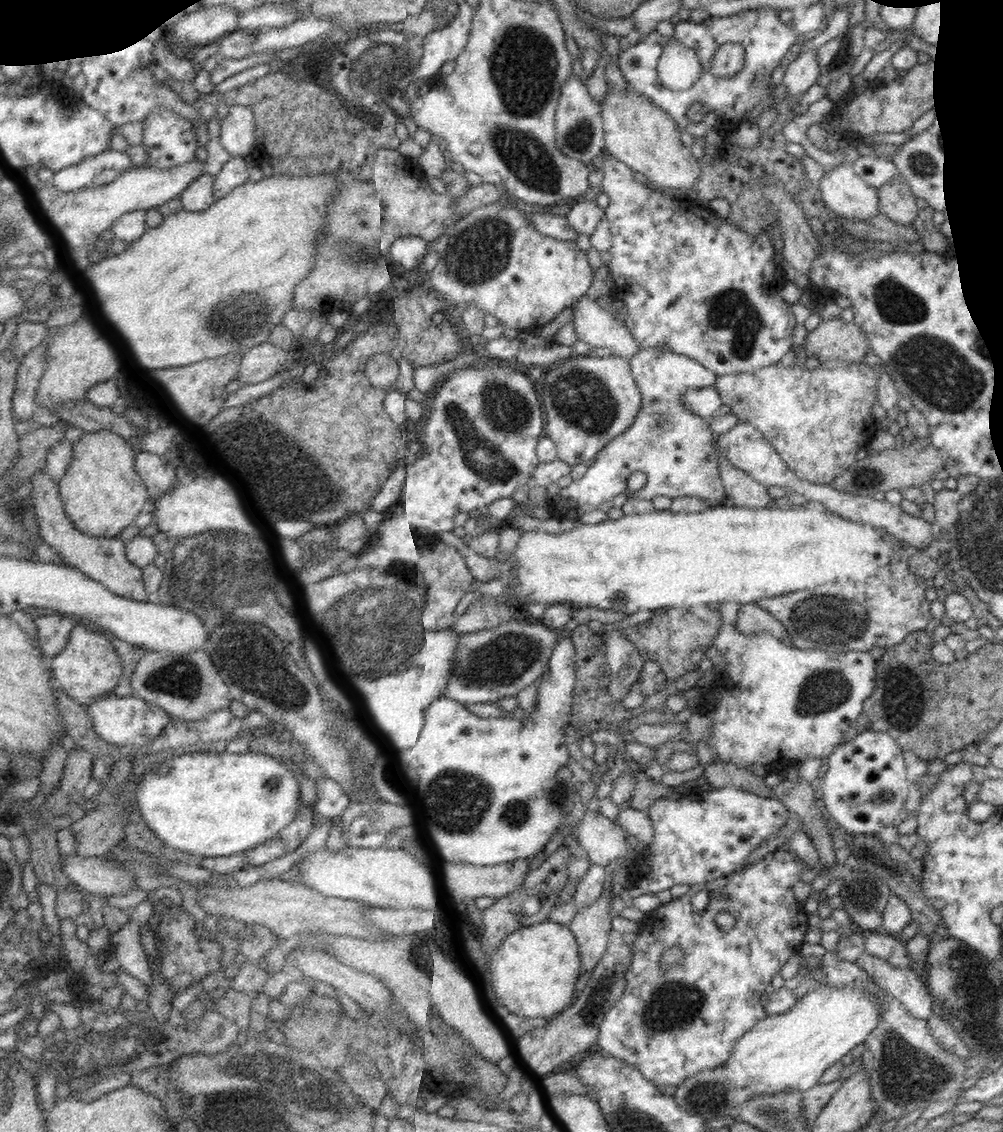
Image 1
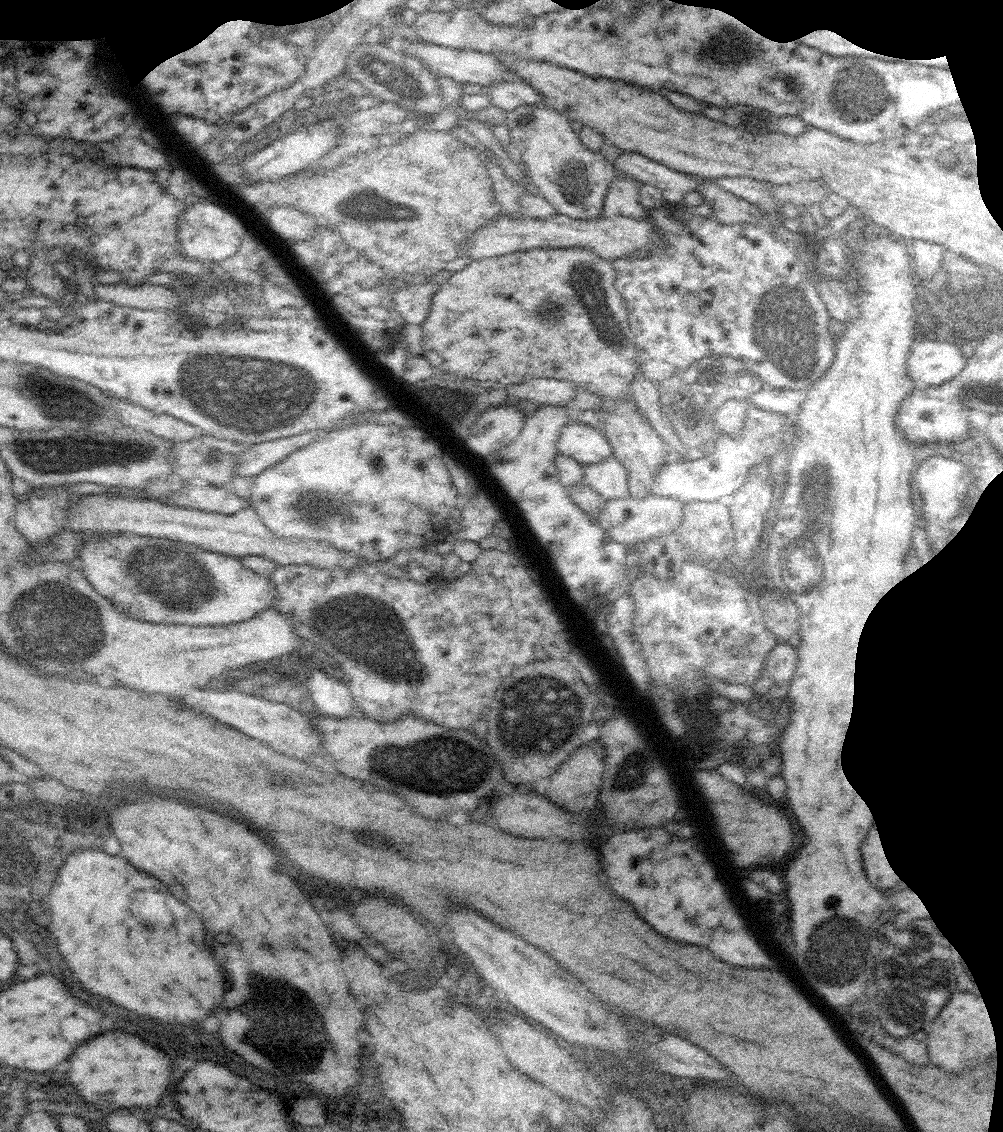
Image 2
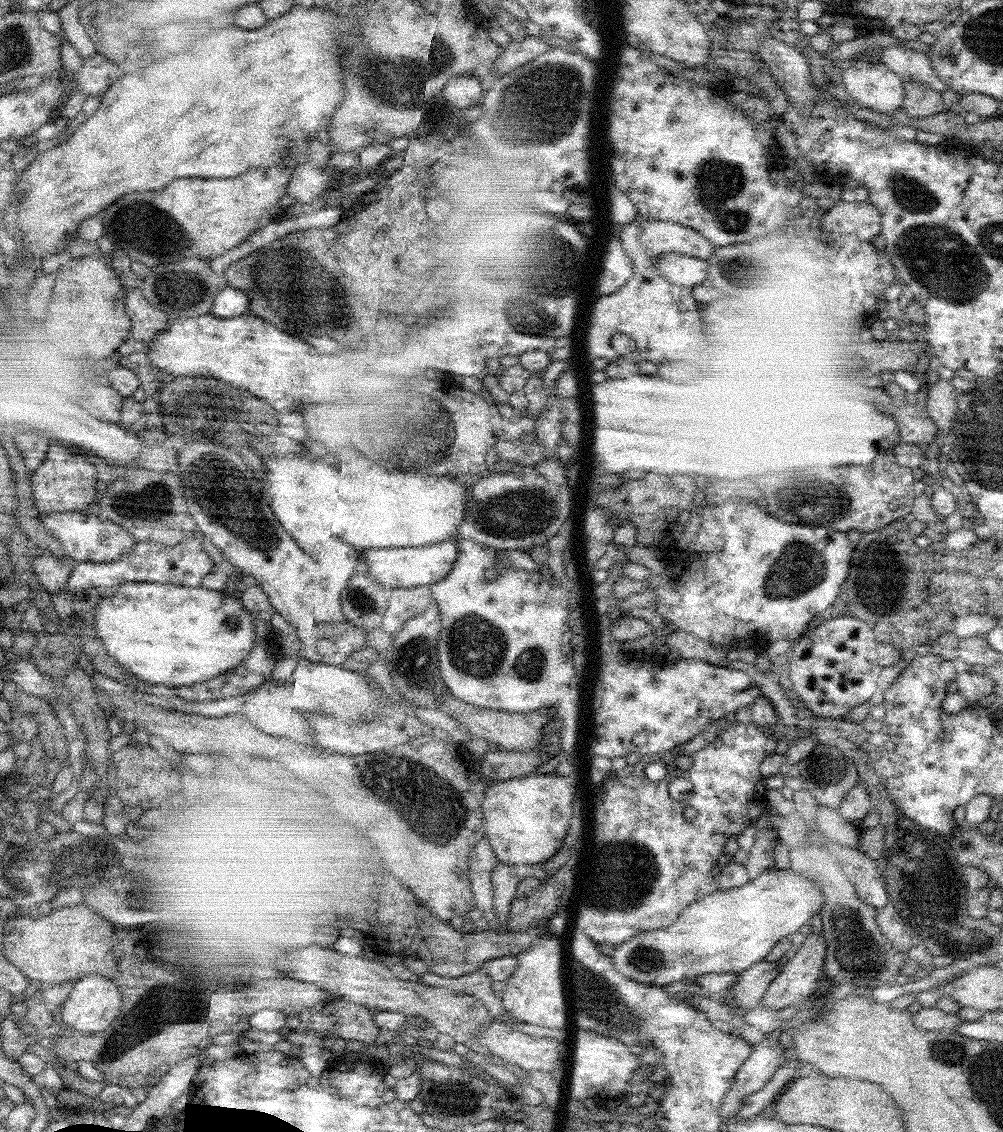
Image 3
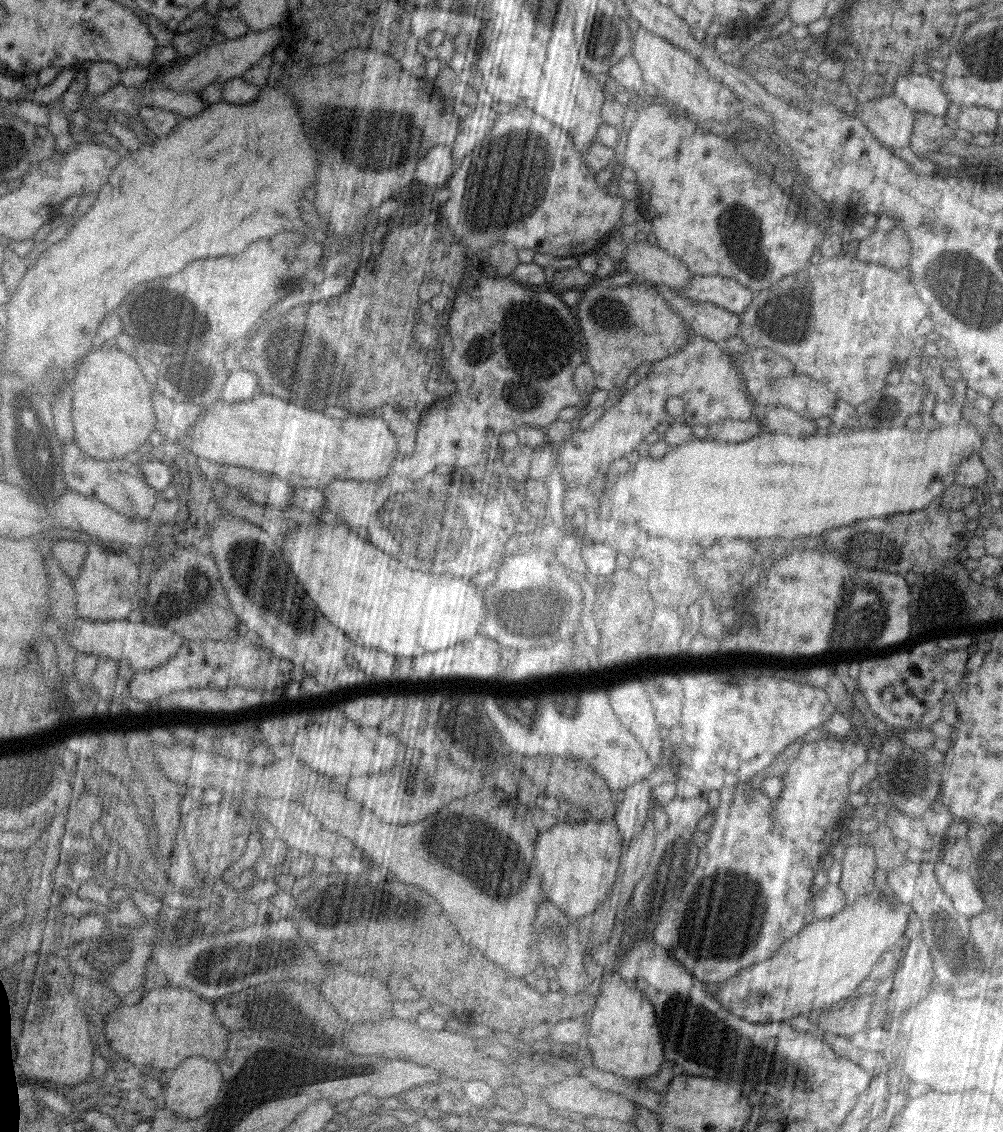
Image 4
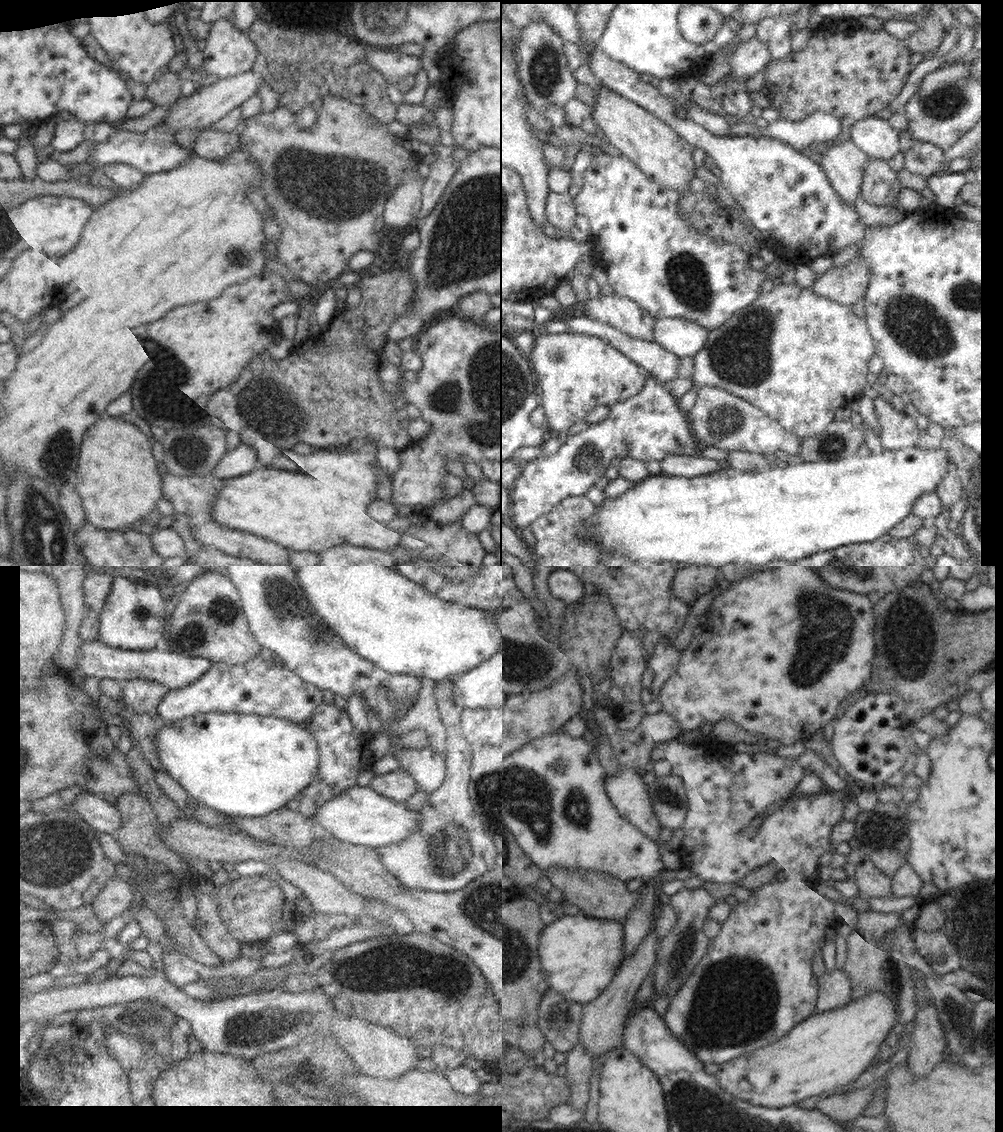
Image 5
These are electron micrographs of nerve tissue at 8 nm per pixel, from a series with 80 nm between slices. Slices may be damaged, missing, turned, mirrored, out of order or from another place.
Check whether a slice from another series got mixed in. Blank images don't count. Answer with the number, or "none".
2

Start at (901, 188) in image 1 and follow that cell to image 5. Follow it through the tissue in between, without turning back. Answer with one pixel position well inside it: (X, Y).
(880, 184)

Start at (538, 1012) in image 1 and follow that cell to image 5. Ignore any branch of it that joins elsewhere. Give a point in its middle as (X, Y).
(579, 955)

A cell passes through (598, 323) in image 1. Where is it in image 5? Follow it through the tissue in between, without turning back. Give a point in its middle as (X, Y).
(625, 315)

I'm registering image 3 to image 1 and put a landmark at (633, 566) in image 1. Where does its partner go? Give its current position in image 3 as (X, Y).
(613, 428)

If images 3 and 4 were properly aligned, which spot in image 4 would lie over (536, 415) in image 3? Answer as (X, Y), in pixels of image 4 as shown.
(549, 498)

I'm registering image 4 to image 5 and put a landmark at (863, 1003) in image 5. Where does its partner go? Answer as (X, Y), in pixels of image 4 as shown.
(854, 918)

